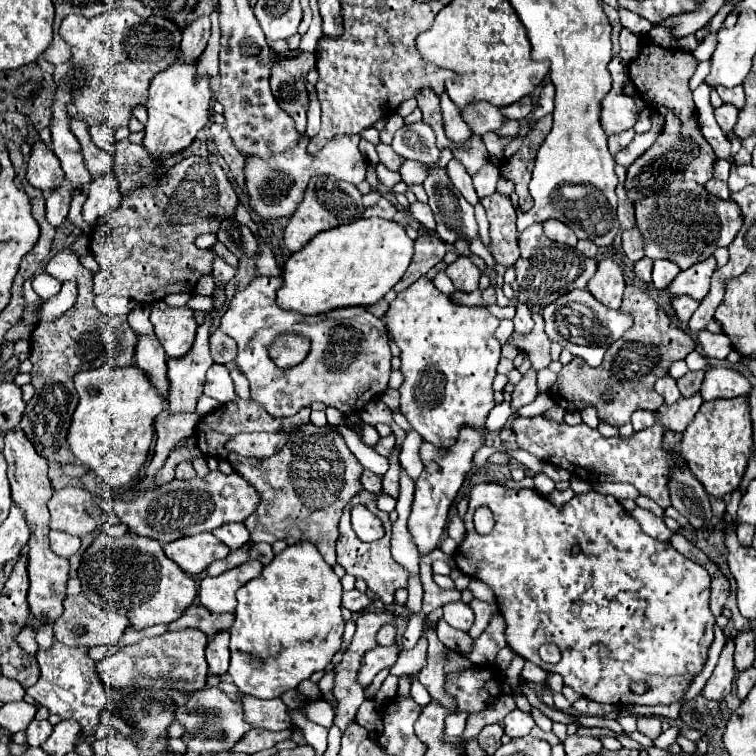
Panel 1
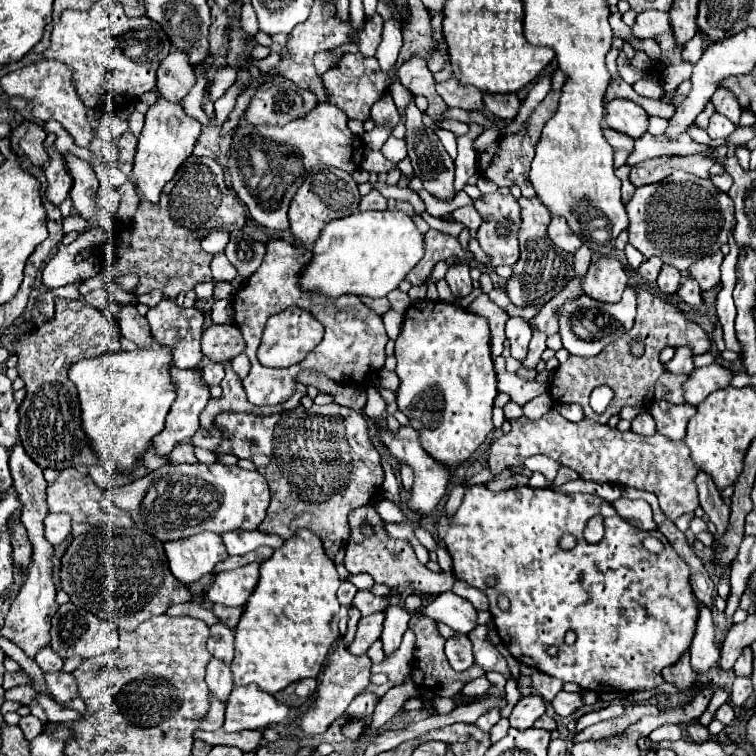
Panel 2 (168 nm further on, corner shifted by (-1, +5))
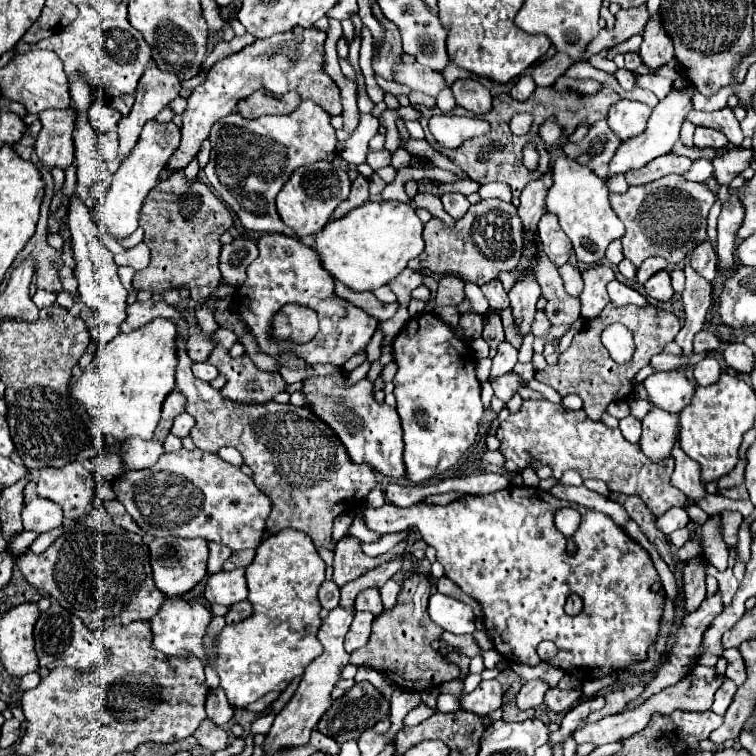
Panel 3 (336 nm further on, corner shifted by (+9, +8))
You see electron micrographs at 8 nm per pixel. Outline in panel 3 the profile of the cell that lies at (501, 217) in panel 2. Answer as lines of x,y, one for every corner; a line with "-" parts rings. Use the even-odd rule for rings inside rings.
486,199
478,205
472,205
454,227
446,227
440,219
432,217
424,225
424,241
426,249
408,263
410,269
422,273
426,271
438,277
458,275
464,283
484,285
492,279
498,279
502,271
514,271
518,267
524,249
524,225
520,223
512,203

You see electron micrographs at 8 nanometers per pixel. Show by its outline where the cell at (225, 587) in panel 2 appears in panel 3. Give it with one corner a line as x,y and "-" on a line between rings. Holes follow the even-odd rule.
244,569
220,571
216,575
210,575
204,595
206,595
208,603
220,603
220,605
228,605
228,607
238,601
244,601
248,597

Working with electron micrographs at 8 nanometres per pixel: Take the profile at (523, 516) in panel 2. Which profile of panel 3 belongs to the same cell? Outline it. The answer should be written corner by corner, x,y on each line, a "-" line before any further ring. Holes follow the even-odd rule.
510,485
490,495
460,497
444,507
416,503
412,507
400,509
392,503
384,503
382,507
362,505
358,513
364,517
366,527
380,535
406,531
406,525
416,525
424,541
438,551
436,557
444,565
446,577
482,605
488,637
500,655
512,663
538,665
542,660
537,647
542,639
548,639
558,647
558,655
549,660
550,665
586,681
644,661
650,643
658,635
664,591
656,593
652,585
660,581
660,577
648,553
636,541
626,537
626,533
600,511
560,501
542,489
-
560,507
572,507
582,515
582,523
572,535
576,545
574,555
568,553
568,539
554,527
554,511
-
572,593
584,601
584,609
576,617
564,613
566,597

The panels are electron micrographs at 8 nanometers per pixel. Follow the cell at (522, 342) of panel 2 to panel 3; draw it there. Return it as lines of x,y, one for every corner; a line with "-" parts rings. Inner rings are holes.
508,341
500,343
498,353
496,353
496,357
492,359
492,369
490,369
490,377
488,377
488,379
496,379
496,377
500,377
500,375
510,373
512,367
516,365
516,361
518,361
518,351
516,351

